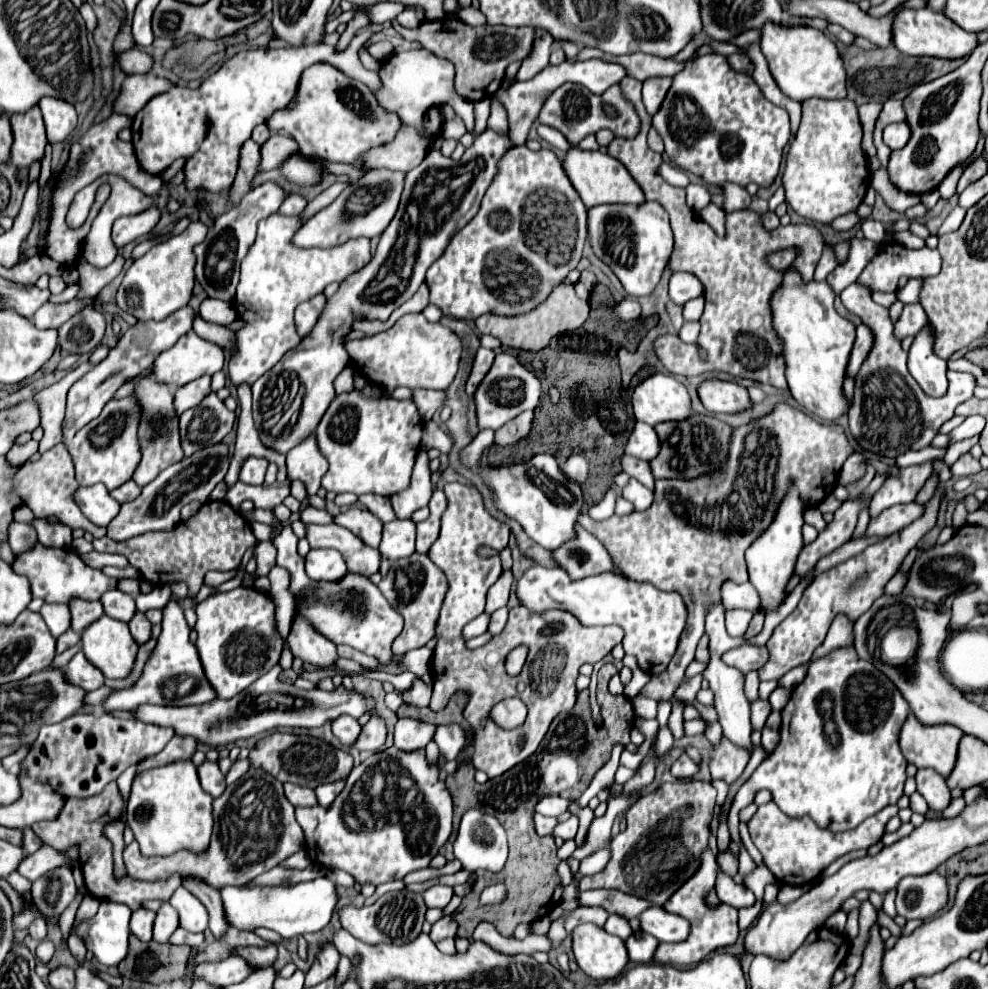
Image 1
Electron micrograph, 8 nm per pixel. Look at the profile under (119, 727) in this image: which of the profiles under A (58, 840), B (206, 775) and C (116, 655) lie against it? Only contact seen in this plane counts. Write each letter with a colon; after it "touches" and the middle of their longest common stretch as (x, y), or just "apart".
A: touches (91, 796)
B: apart
C: apart

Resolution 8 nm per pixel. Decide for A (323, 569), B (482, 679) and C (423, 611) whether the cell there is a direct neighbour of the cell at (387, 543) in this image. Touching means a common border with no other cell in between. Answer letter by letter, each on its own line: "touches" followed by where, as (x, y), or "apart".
A: apart
B: touches (415, 537)
C: touches (403, 556)

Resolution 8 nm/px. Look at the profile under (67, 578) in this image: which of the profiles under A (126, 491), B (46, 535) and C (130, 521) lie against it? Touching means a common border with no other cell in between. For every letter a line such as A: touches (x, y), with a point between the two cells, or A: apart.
A: apart
B: touches (53, 546)
C: apart

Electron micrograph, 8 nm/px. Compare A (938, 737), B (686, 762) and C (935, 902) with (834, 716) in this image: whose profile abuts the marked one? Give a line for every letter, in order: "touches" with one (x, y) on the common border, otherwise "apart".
A: touches (898, 740)
B: apart
C: apart

